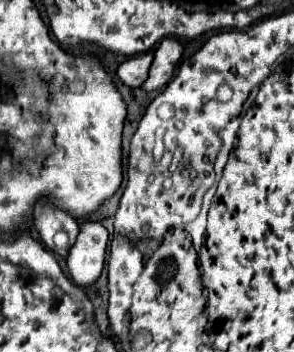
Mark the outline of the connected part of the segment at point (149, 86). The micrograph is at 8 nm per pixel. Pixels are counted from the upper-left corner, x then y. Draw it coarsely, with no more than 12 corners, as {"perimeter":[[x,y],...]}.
{"perimeter":[[163,38],[153,54],[145,92],[163,88],[175,72],[183,46]]}

